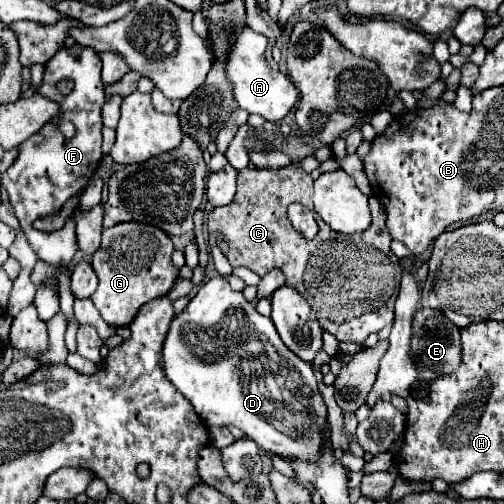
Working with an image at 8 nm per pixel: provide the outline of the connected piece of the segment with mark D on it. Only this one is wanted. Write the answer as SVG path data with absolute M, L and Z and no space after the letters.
M215 276L211 280L207 280L205 284L201 284L199 292L191 298L189 306L175 316L175 320L171 322L171 328L169 328L169 334L167 334L167 340L165 340L165 346L163 346L163 360L165 360L165 374L167 374L167 380L187 398L191 400L191 404L195 406L195 412L205 420L205 424L209 426L237 426L241 432L245 432L245 436L249 440L255 440L257 446L267 452L267 454L277 454L281 458L297 458L297 460L305 460L305 462L317 462L321 458L321 452L323 452L323 446L325 446L325 438L323 438L323 430L329 428L329 420L327 420L327 406L323 402L323 396L317 388L317 378L313 374L313 368L311 364L303 362L301 358L297 358L279 338L271 318L267 316L261 316L255 306L251 302L247 302L243 298L243 292L235 292L231 290L227 278L223 276Z

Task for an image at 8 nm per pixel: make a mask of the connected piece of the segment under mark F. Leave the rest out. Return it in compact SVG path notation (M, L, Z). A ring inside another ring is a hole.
M71 46L63 50L63 58L51 58L45 66L45 82L39 86L39 92L55 102L61 104L63 112L57 116L57 120L67 120L75 126L73 136L65 136L57 120L47 122L41 132L31 136L27 142L23 142L19 148L19 156L13 162L13 166L3 174L3 184L9 194L9 202L15 208L15 216L19 218L21 230L27 232L33 228L33 222L37 218L49 216L57 212L71 196L81 194L89 178L95 174L103 152L101 152L101 108L105 104L105 94L103 94L103 82L101 82L101 62L99 56L93 48L87 46ZM79 58L79 60L73 60ZM61 78L69 78L75 82L75 88L67 94L61 96L55 88L55 84ZM27 178L37 178L37 180L27 180Z

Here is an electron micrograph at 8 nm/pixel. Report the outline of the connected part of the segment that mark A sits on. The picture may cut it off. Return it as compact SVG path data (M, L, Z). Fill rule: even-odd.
M245 28L237 42L231 46L231 54L227 60L227 76L233 82L233 94L239 102L239 108L251 114L261 114L267 120L283 120L289 112L293 112L299 100L299 90L287 74L281 74L279 70L269 66L269 62L265 60L265 46L265 36Z

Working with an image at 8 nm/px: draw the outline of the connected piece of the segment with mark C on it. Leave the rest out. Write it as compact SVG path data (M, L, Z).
M293 162L285 168L243 168L237 178L237 194L235 200L229 206L215 208L207 214L207 228L209 234L219 234L217 246L227 256L231 266L245 266L253 270L259 276L269 274L273 268L279 268L287 284L295 290L299 290L305 300L315 310L317 320L321 322L323 330L331 332L339 342L359 342L363 344L365 338L373 332L379 332L385 326L391 326L395 320L393 306L395 306L395 294L399 292L399 278L401 278L401 262L391 252L391 234L385 226L387 214L383 210L383 204L373 198L373 224L363 234L339 234L333 232L321 218L315 214L315 220L319 224L319 232L313 240L305 240L295 228L291 226L287 218L287 206L293 202L299 202L307 208L313 208L311 202L313 196L313 178L309 172L305 172L299 162Z

